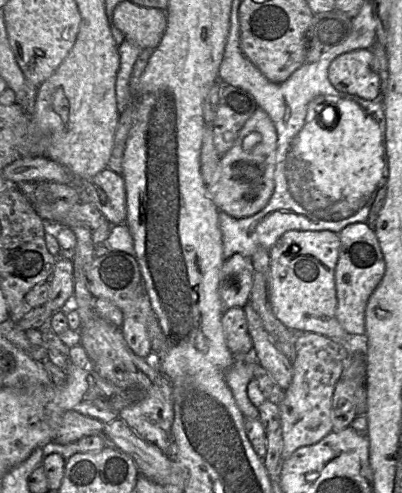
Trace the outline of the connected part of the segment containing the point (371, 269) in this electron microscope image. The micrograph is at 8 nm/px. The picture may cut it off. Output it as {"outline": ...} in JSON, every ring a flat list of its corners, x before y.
{"outline":[[354,223,339,234,339,258,335,269,336,318,351,336,365,335,365,309,385,274,385,261,374,230,367,223]]}

